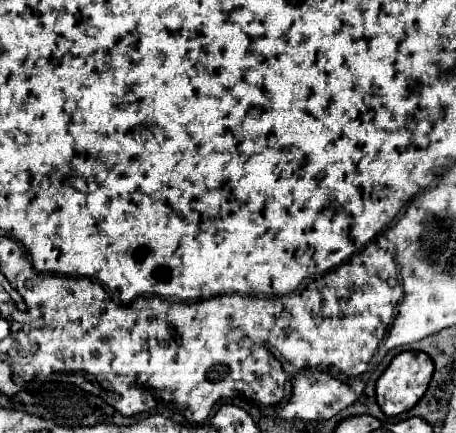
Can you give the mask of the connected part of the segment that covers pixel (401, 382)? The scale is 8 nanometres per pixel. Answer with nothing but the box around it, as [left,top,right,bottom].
[376,351,434,417]

